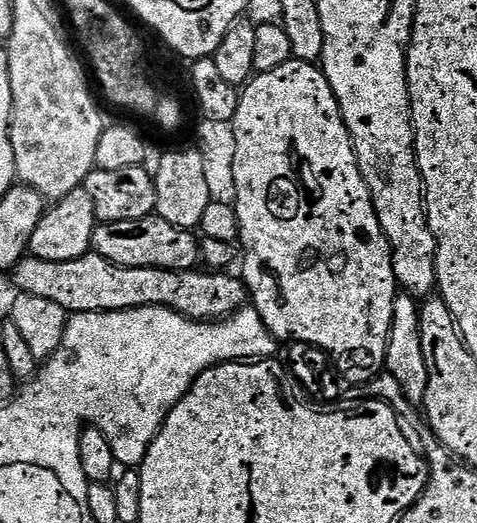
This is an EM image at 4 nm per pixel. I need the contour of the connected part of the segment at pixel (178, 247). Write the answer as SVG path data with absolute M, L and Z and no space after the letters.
M156 215L127 223L100 222L93 233L92 252L119 267L155 267L171 271L197 269L201 260L198 234L175 227L175 223L167 223L167 219Z

